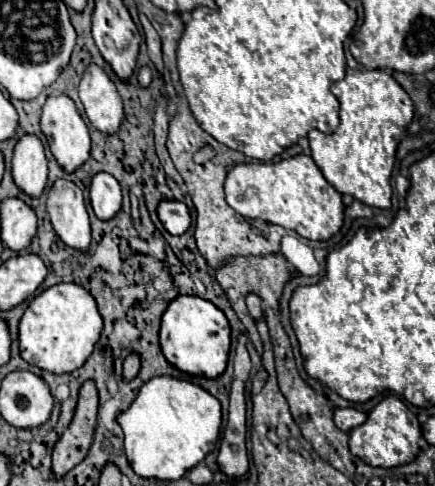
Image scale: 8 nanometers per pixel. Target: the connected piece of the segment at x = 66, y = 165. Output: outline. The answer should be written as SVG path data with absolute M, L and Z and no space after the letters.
M65 94L61 96L49 96L45 106L43 106L43 114L41 114L41 130L47 136L49 148L57 160L57 164L67 172L75 172L79 166L83 166L89 158L89 148L91 148L91 138L89 138L89 130L83 122L83 118L79 116L73 100Z

